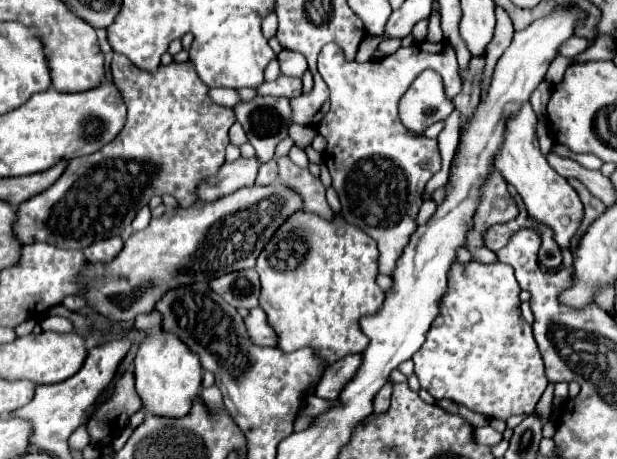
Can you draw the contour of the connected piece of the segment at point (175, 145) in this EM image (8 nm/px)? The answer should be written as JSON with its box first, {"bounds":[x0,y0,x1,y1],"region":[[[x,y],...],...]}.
{"bounds":[16,53,236,249],"region":[[[114,53],[110,67],[112,81],[120,89],[128,107],[126,125],[120,135],[100,151],[84,155],[84,159],[72,159],[64,175],[50,189],[18,205],[16,237],[22,245],[44,241],[64,249],[84,249],[98,239],[116,237],[124,231],[126,225],[134,221],[138,211],[146,207],[154,195],[172,195],[178,199],[180,207],[190,207],[194,201],[198,201],[198,185],[204,179],[216,175],[216,171],[224,165],[228,129],[236,123],[236,115],[232,109],[220,107],[208,97],[208,87],[200,81],[190,61],[160,65],[150,73],[138,69],[124,55]]]}

